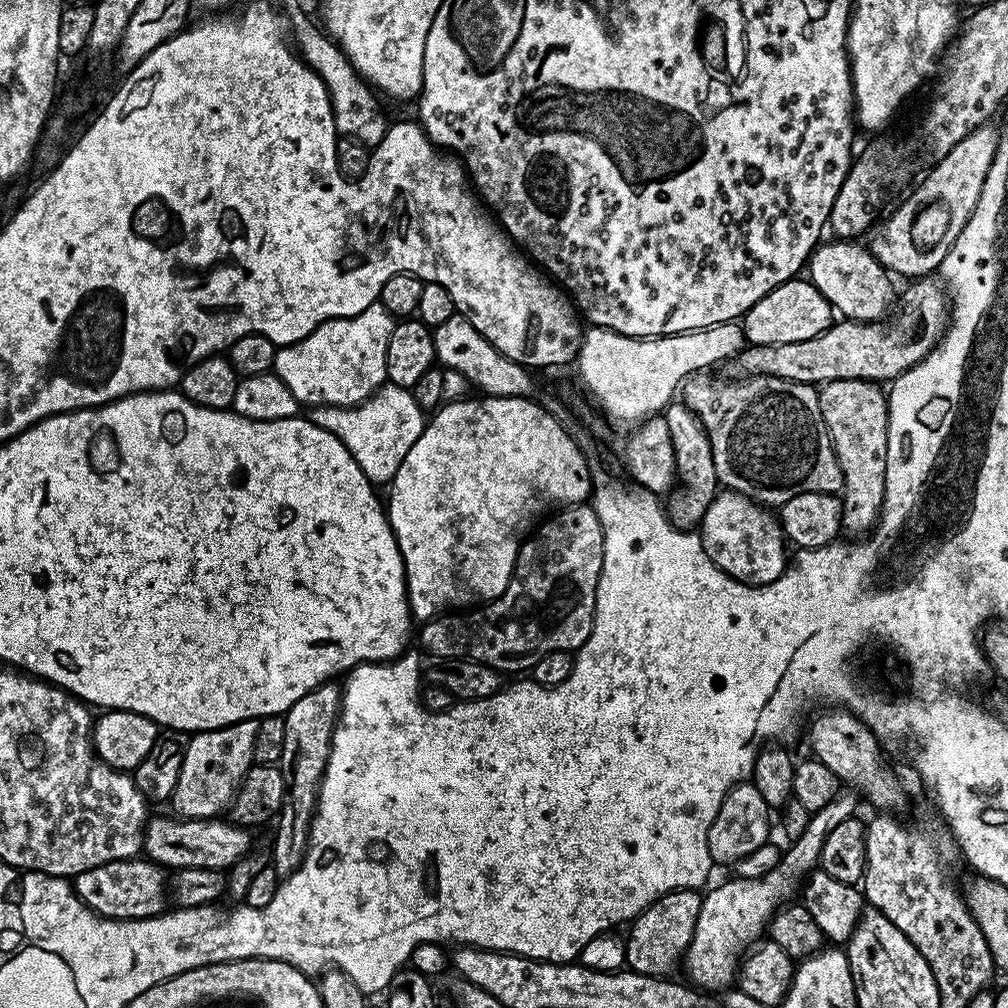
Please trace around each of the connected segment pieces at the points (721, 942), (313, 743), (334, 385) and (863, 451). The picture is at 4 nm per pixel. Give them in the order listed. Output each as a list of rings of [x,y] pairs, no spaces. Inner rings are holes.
[[[844,790],[826,802],[822,810],[811,813],[806,830],[802,830],[802,834],[791,845],[792,849],[783,853],[779,870],[767,872],[761,880],[731,878],[725,884],[717,888],[709,887],[703,893],[694,938],[685,950],[682,961],[682,968],[688,971],[687,979],[695,987],[701,990],[724,990],[731,985],[728,984],[731,980],[733,983],[737,979],[738,958],[743,957],[746,950],[751,949],[765,935],[782,902],[791,897],[788,895],[792,892],[792,880],[784,872],[793,872],[799,878],[807,877],[819,865],[822,846],[826,846],[830,830],[846,822],[846,818],[857,811],[856,800],[858,796],[855,791]]]
[[[339,683],[319,684],[310,694],[302,694],[288,712],[283,713],[285,737],[278,767],[284,779],[284,805],[275,821],[276,837],[270,840],[270,856],[274,861],[277,876],[286,878],[300,867],[308,849],[312,817],[316,815],[316,799],[320,793],[320,783],[330,758],[332,735],[336,720],[340,716],[340,697],[342,688]]]
[[[378,302],[362,314],[328,320],[299,342],[281,345],[273,373],[301,405],[358,405],[387,381],[386,350],[395,325],[396,318]]]
[[[835,380],[819,385],[818,403],[820,420],[830,434],[844,479],[844,528],[860,532],[856,534],[867,533],[880,518],[886,490],[888,397],[885,389],[871,380]]]

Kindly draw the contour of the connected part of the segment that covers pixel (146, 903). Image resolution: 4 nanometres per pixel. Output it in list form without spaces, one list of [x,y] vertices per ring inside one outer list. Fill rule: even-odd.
[[[147,858],[115,860],[74,877],[74,887],[80,900],[106,920],[145,920],[165,911],[170,900],[170,880],[165,869]]]

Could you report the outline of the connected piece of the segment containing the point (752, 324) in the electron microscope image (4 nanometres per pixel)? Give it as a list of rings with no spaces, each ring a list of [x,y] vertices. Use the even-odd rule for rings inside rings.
[[[793,278],[784,284],[779,284],[766,298],[754,302],[750,310],[742,317],[744,339],[748,344],[781,344],[782,342],[806,342],[806,338],[814,338],[825,332],[834,323],[834,309],[831,302],[821,294],[811,280]]]

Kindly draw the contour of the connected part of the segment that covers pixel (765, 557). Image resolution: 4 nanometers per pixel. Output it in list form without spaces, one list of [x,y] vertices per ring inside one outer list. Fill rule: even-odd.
[[[717,491],[702,518],[698,535],[706,554],[728,576],[743,584],[769,584],[784,573],[786,537],[780,521],[767,507],[737,492]]]

